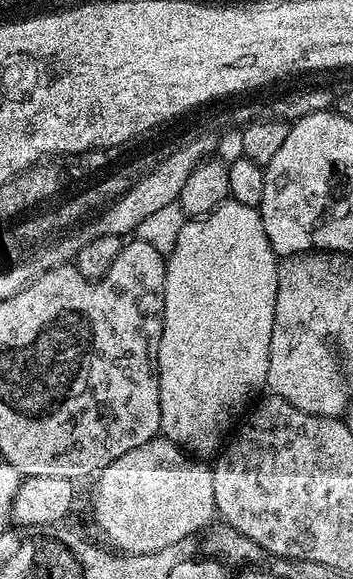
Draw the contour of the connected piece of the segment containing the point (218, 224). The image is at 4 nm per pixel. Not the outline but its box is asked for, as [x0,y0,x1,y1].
[158,198,279,457]

